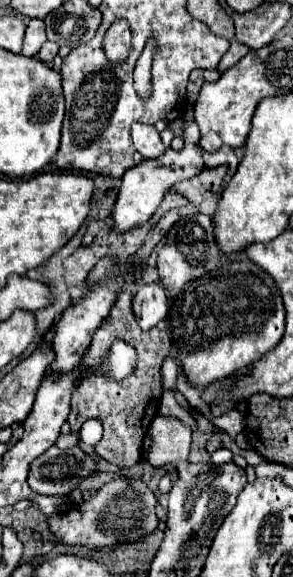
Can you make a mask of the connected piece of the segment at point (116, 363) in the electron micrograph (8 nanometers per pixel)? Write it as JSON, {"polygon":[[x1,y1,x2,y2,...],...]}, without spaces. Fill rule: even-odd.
{"polygon":[[115,339,111,349,109,349,109,355,105,357,105,361,91,367,91,373,99,371,99,375,121,381,121,379,125,379,125,377,129,377,133,373,135,365,137,365,135,347,131,347,129,343,125,343,121,339]]}

